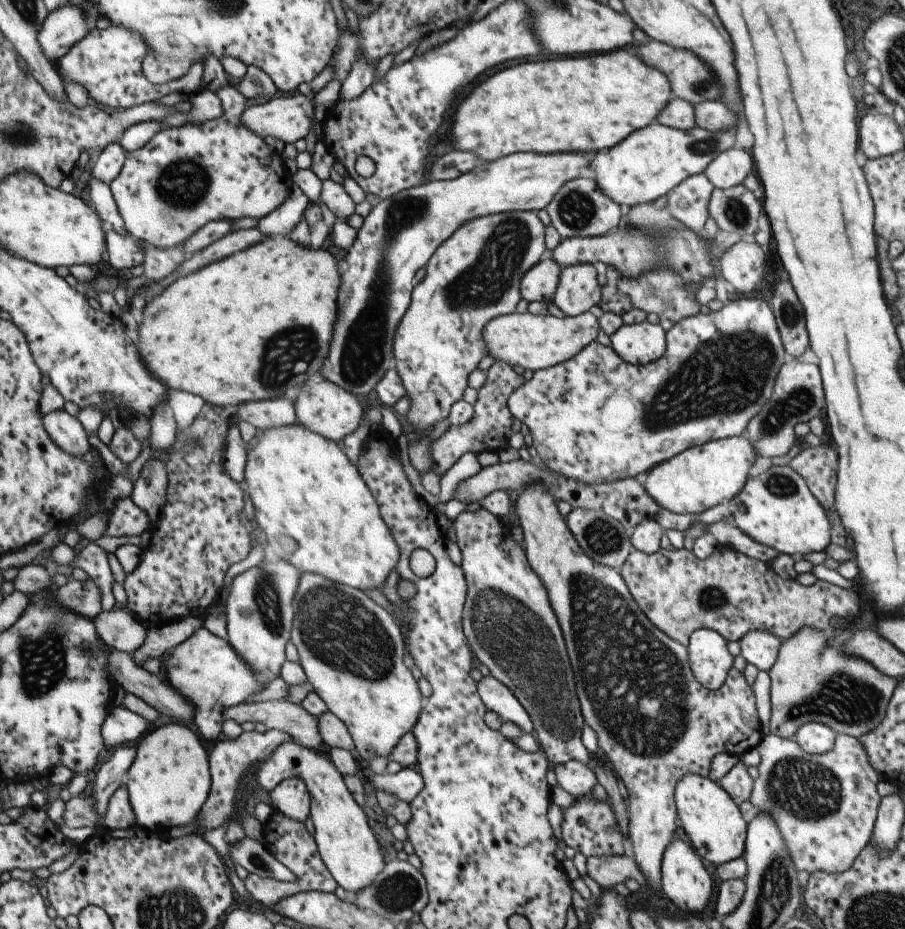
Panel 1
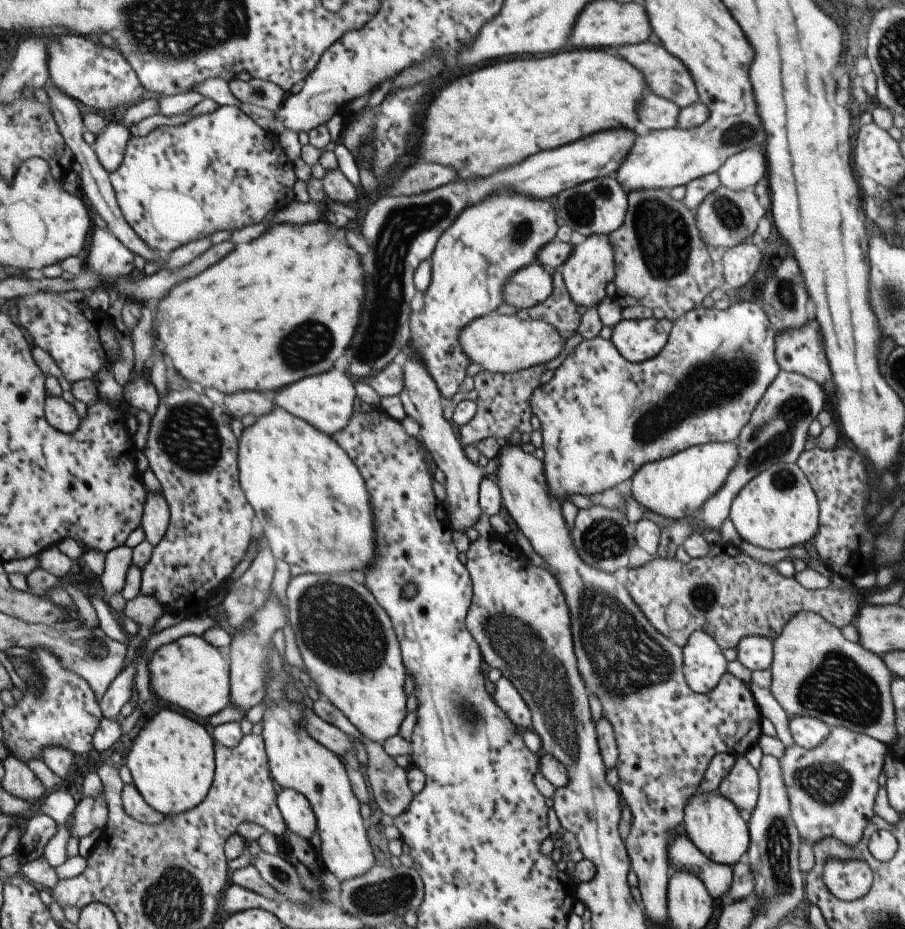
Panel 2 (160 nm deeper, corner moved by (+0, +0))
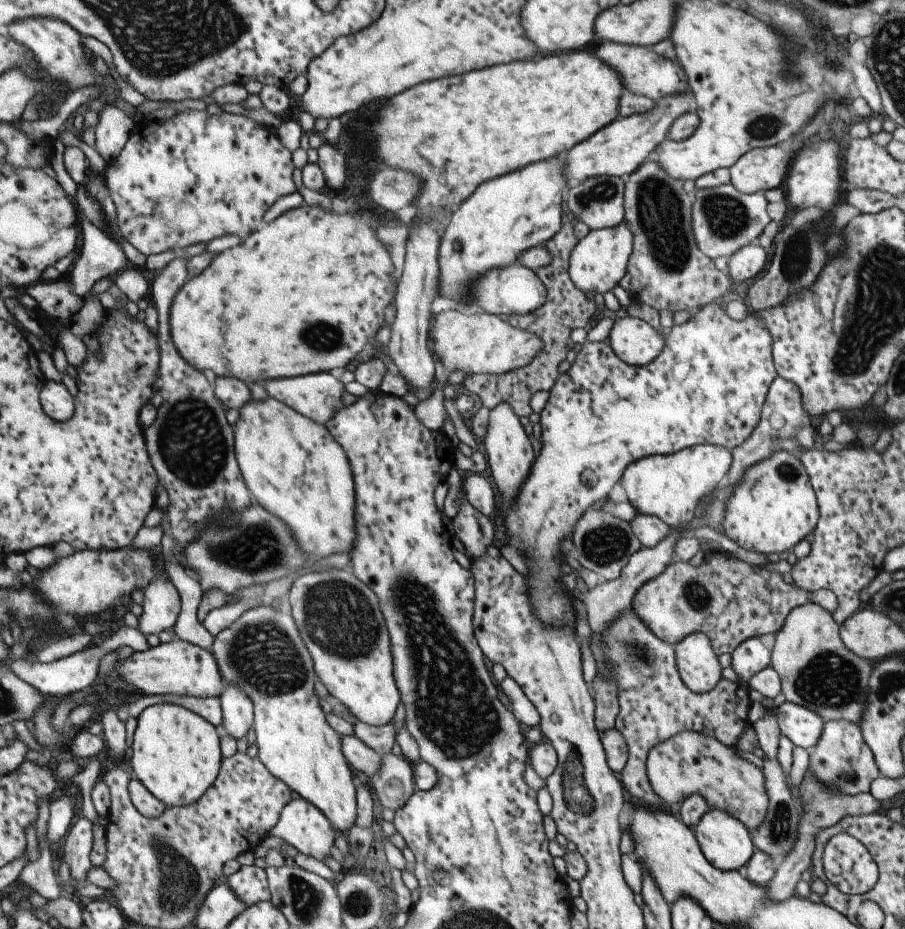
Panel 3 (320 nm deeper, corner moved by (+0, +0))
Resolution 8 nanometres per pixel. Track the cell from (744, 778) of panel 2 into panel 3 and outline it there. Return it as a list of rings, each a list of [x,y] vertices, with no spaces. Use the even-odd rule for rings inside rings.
[[[683,730],[670,736],[661,744],[657,743],[651,747],[646,756],[646,777],[654,794],[660,798],[663,805],[670,809],[673,816],[677,815],[680,804],[692,794],[702,796],[708,810],[725,811],[728,815],[735,817],[735,820],[741,822],[751,833],[763,822],[763,817],[767,812],[768,796],[762,770],[751,762],[740,758],[735,746],[725,746],[717,739],[698,732]]]

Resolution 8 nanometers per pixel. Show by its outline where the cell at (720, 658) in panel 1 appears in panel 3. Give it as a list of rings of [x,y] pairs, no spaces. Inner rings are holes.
[[[691,633],[674,645],[677,672],[682,683],[694,693],[704,693],[719,682],[721,678],[717,654],[708,636]]]

